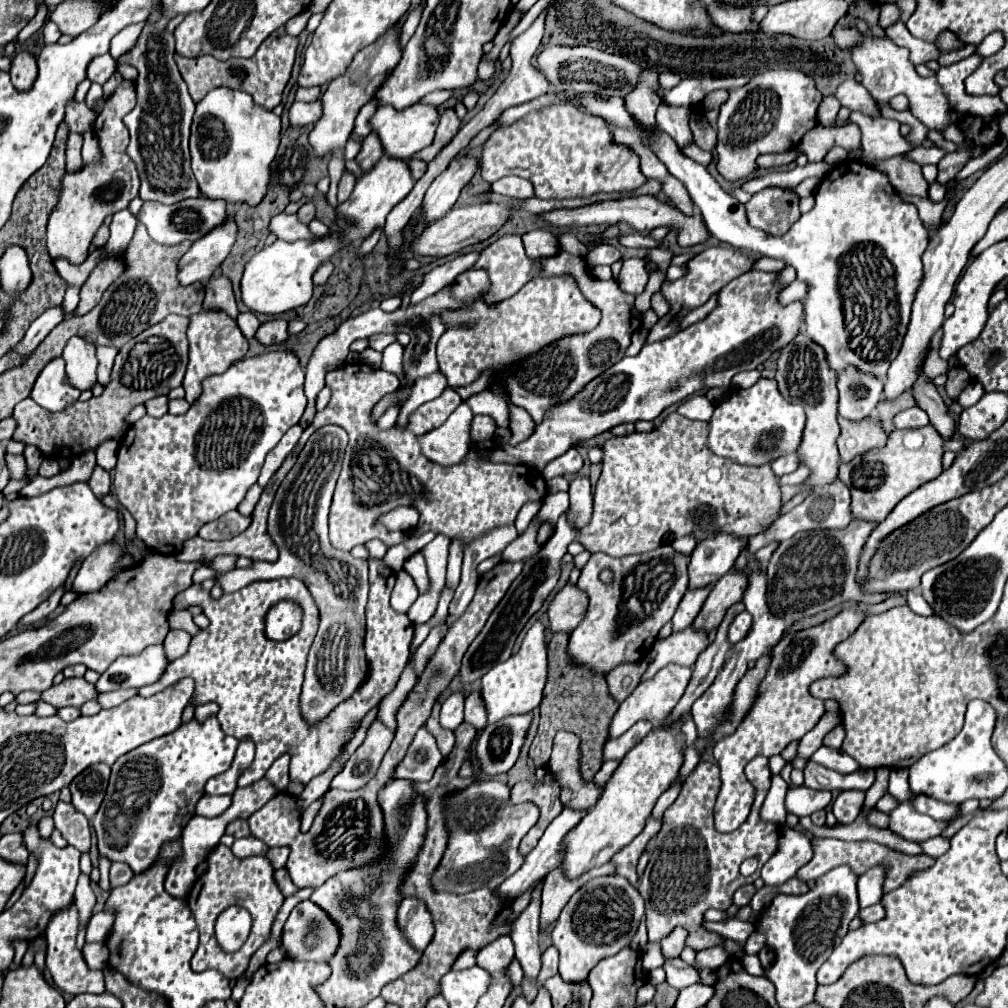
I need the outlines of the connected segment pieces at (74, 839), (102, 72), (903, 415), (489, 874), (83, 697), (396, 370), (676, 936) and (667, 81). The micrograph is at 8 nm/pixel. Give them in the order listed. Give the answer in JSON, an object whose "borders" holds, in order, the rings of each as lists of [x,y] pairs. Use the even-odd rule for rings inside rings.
{"borders":[[[[64,802],[56,804],[54,824],[70,846],[78,848],[80,852],[90,852],[90,824],[86,816],[78,812],[72,804],[64,804]]],[[[108,54],[108,56],[96,56],[96,60],[88,64],[86,76],[96,84],[104,84],[112,78],[114,72],[116,72],[116,60],[112,60],[112,56]]],[[[914,406],[910,410],[900,412],[894,418],[894,424],[896,424],[896,428],[920,428],[920,426],[928,424],[928,414],[924,410],[920,410],[918,406]]],[[[494,778],[490,782],[474,782],[470,788],[448,796],[444,808],[452,834],[448,850],[432,876],[436,890],[466,894],[482,886],[498,888],[524,864],[518,846],[540,816],[536,804],[512,804],[510,788]]],[[[66,678],[60,684],[42,692],[42,700],[56,708],[64,708],[64,706],[80,708],[84,702],[94,700],[96,696],[98,696],[96,688],[84,678]]],[[[398,342],[390,344],[382,352],[382,366],[380,366],[380,368],[384,368],[384,370],[388,370],[388,372],[392,372],[392,374],[398,376],[400,388],[404,388],[406,382],[408,382],[406,380],[406,374],[404,374],[404,368],[402,368],[402,354],[404,354],[404,348]]],[[[676,928],[670,936],[666,936],[664,940],[660,940],[662,946],[662,954],[666,958],[680,958],[680,952],[684,948],[684,940],[686,940],[688,932],[684,928]]],[[[660,72],[659,73],[659,84],[665,90],[670,90],[673,87],[677,86],[681,81],[680,76],[678,74],[674,74],[673,72]]]]}

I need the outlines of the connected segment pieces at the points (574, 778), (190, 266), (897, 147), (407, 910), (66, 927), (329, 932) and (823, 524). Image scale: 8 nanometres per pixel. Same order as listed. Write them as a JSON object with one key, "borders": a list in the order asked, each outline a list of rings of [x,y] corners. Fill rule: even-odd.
{"borders":[[[[572,732],[556,734],[548,768],[552,768],[554,776],[562,786],[560,800],[564,802],[564,806],[588,810],[598,802],[602,794],[600,786],[580,776],[580,738],[576,734]]],[[[230,214],[228,224],[222,224],[220,228],[214,228],[204,238],[196,240],[178,264],[180,284],[188,286],[194,282],[210,280],[210,276],[220,268],[220,264],[230,254],[236,234],[238,234],[238,228]]],[[[852,112],[850,120],[854,120],[862,130],[862,148],[866,160],[885,160],[892,156],[904,154],[914,150],[904,136],[900,136],[900,122],[888,120],[884,116],[866,116],[862,112]],[[878,126],[892,126],[892,128],[878,128]]],[[[404,898],[398,908],[398,926],[402,928],[406,924],[406,938],[414,948],[428,946],[434,936],[434,922],[432,916],[420,898]]],[[[76,906],[64,908],[64,912],[58,912],[52,916],[52,924],[48,924],[46,932],[46,942],[48,942],[48,956],[46,956],[46,966],[54,978],[54,984],[60,990],[68,990],[70,994],[102,994],[104,988],[104,974],[102,970],[90,970],[88,964],[84,964],[82,952],[76,946],[76,936],[78,936],[78,912]]],[[[304,900],[292,910],[290,918],[284,924],[282,948],[286,948],[290,952],[292,960],[326,962],[338,948],[338,928],[316,904],[312,904],[310,900]]],[[[840,480],[832,482],[832,484],[824,484],[822,488],[814,488],[812,494],[796,508],[792,508],[790,512],[786,512],[784,516],[780,516],[772,528],[768,528],[764,534],[760,536],[752,536],[748,539],[748,550],[751,555],[756,553],[762,546],[766,546],[770,540],[788,540],[792,538],[796,532],[800,530],[816,530],[816,528],[844,528],[848,522],[852,520],[850,514],[850,490],[846,484],[842,484]]]]}

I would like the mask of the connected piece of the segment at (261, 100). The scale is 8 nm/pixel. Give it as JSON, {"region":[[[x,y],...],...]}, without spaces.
{"region":[[[278,28],[276,32],[272,32],[272,36],[268,36],[268,40],[264,40],[260,50],[252,58],[230,58],[226,62],[220,62],[212,56],[198,56],[198,58],[176,56],[176,64],[180,68],[184,82],[188,84],[188,92],[194,102],[200,102],[210,90],[218,86],[228,86],[234,90],[248,92],[256,104],[274,110],[280,104],[282,92],[288,84],[296,50],[298,50],[298,38],[286,34],[284,28]]]}

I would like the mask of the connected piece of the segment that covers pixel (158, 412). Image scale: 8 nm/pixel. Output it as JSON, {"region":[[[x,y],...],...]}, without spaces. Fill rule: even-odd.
{"region":[[[156,396],[156,398],[148,400],[144,406],[146,406],[148,416],[160,418],[160,416],[164,416],[168,412],[168,398],[166,396]]]}

